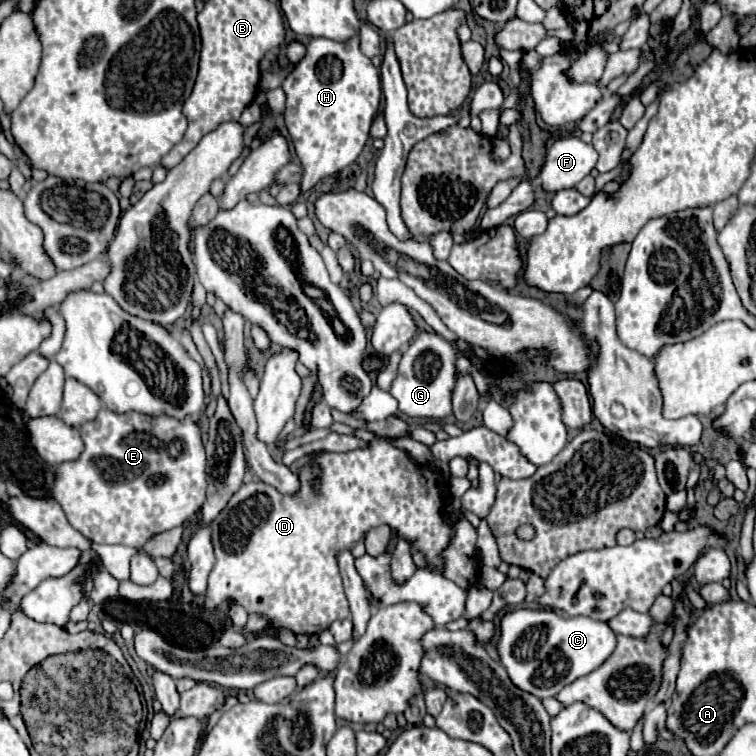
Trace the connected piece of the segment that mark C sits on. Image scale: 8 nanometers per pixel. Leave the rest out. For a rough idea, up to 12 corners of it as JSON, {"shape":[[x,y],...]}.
{"shape":[[508,610],[496,650],[510,680],[556,696],[616,648],[606,622]]}

